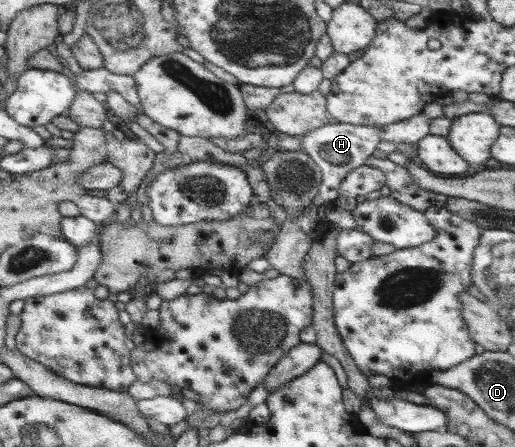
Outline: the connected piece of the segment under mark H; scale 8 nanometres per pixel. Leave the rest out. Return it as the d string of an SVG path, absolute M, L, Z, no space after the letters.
M333 122L302 136L303 148L322 170L322 183L317 196L312 200L317 207L333 204L339 196L339 187L343 178L350 170L366 164L373 152L377 150L383 131L384 128L377 125L361 126Z

